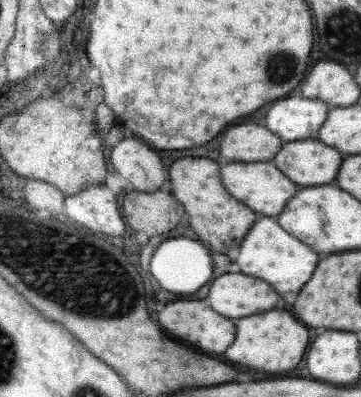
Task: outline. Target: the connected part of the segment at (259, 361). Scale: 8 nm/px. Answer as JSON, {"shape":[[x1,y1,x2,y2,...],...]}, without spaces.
{"shape":[[270,309,258,315,238,319,236,339,224,351,224,357,234,363,246,365,250,369,280,373,294,369,298,361,304,357,306,347,308,347,308,329,298,319,294,319,288,311]]}

